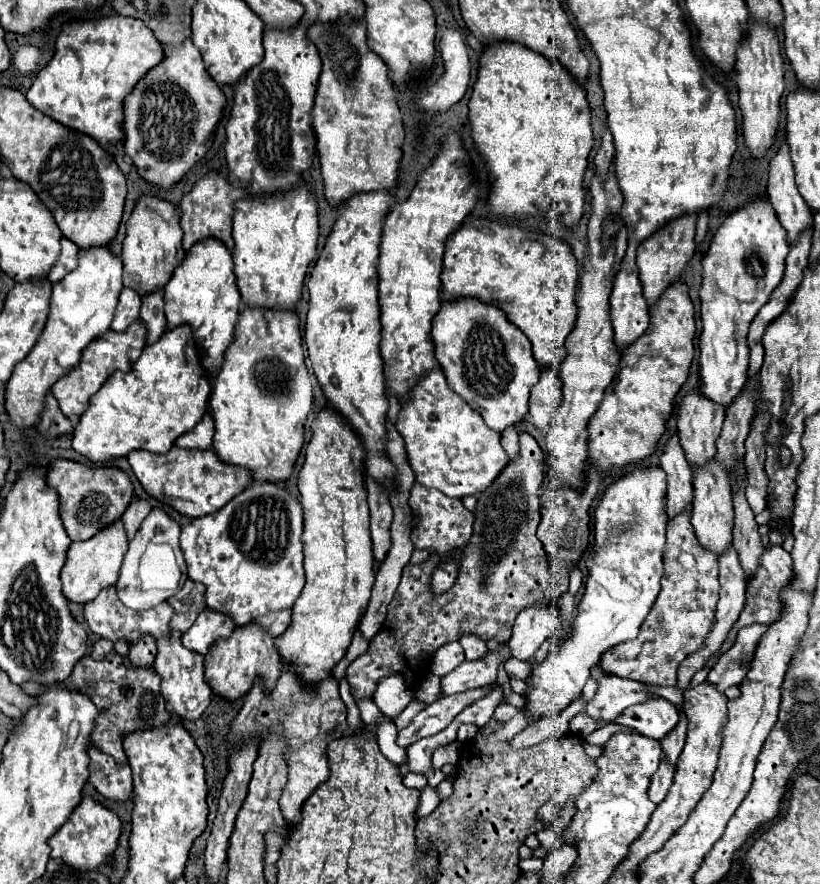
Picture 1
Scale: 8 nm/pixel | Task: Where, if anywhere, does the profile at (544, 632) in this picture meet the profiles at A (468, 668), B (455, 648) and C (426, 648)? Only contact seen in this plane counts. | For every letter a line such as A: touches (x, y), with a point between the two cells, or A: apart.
A: touches (509, 649)
B: apart
C: touches (522, 610)

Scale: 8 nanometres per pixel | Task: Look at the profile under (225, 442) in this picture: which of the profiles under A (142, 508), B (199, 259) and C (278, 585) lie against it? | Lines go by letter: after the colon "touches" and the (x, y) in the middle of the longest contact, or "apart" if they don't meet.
A: apart
B: touches (231, 341)
C: touches (269, 480)

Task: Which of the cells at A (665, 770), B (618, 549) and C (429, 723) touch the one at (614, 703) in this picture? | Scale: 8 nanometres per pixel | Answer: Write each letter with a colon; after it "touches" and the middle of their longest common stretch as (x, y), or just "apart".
A: apart
B: touches (591, 668)
C: apart

